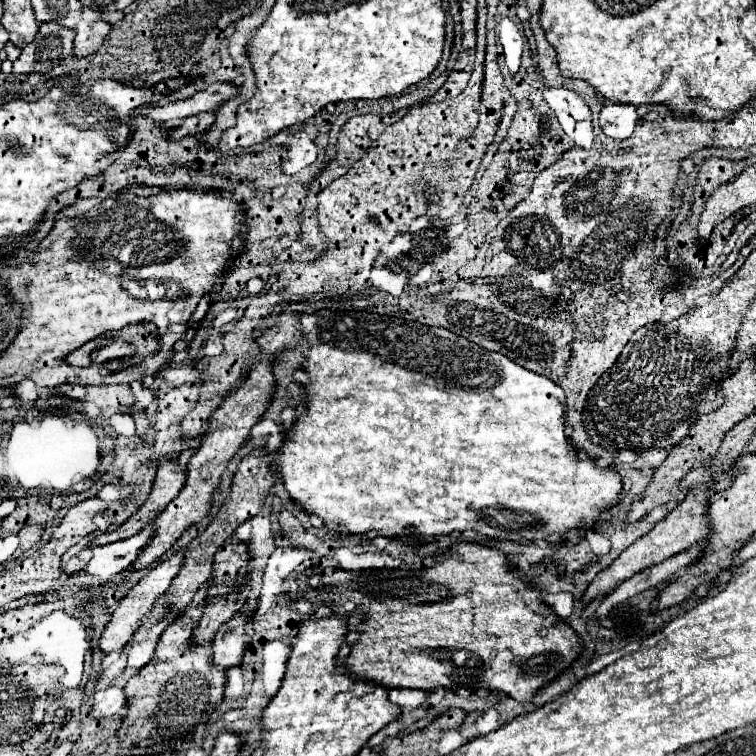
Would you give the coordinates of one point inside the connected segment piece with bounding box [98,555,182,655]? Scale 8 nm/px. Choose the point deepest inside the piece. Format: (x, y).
(124, 621)

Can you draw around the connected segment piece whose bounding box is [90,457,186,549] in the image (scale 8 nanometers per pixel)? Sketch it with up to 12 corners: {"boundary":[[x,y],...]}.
{"boundary":[[174,459],[158,461],[150,495],[128,521],[96,535],[94,547],[140,533],[186,481]]}

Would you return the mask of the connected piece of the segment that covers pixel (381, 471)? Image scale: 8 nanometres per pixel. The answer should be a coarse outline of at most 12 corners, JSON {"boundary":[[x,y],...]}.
{"boundary":[[298,315],[274,469],[358,539],[574,543],[622,491],[564,391],[440,327]]}

